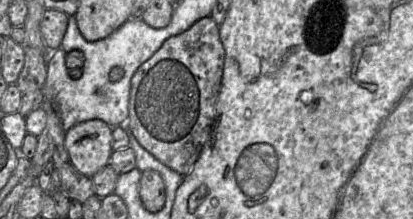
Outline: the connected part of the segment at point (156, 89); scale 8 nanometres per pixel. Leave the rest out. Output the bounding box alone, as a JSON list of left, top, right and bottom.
[128,16,225,176]

